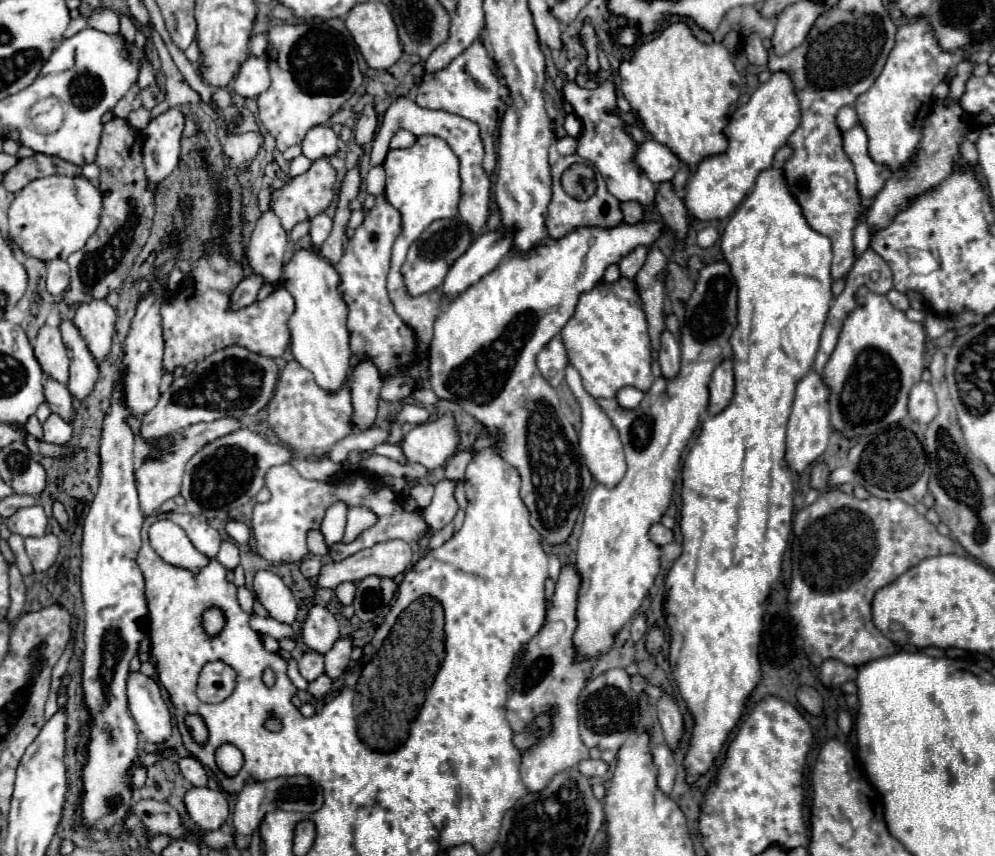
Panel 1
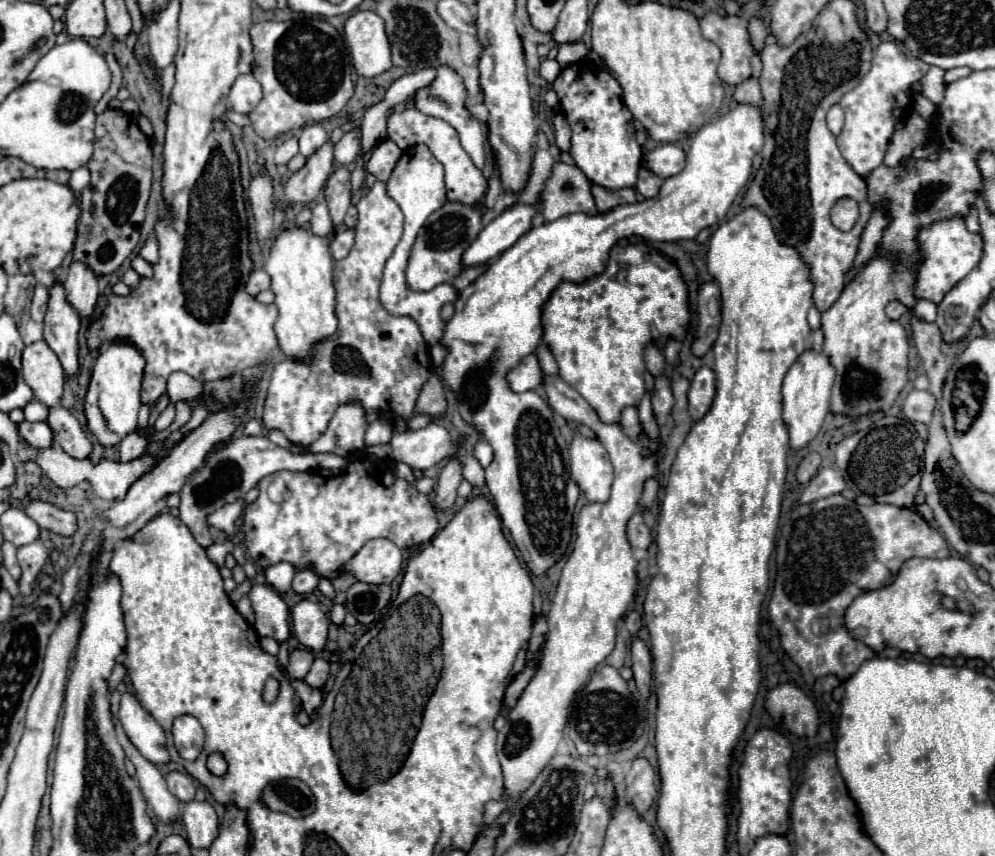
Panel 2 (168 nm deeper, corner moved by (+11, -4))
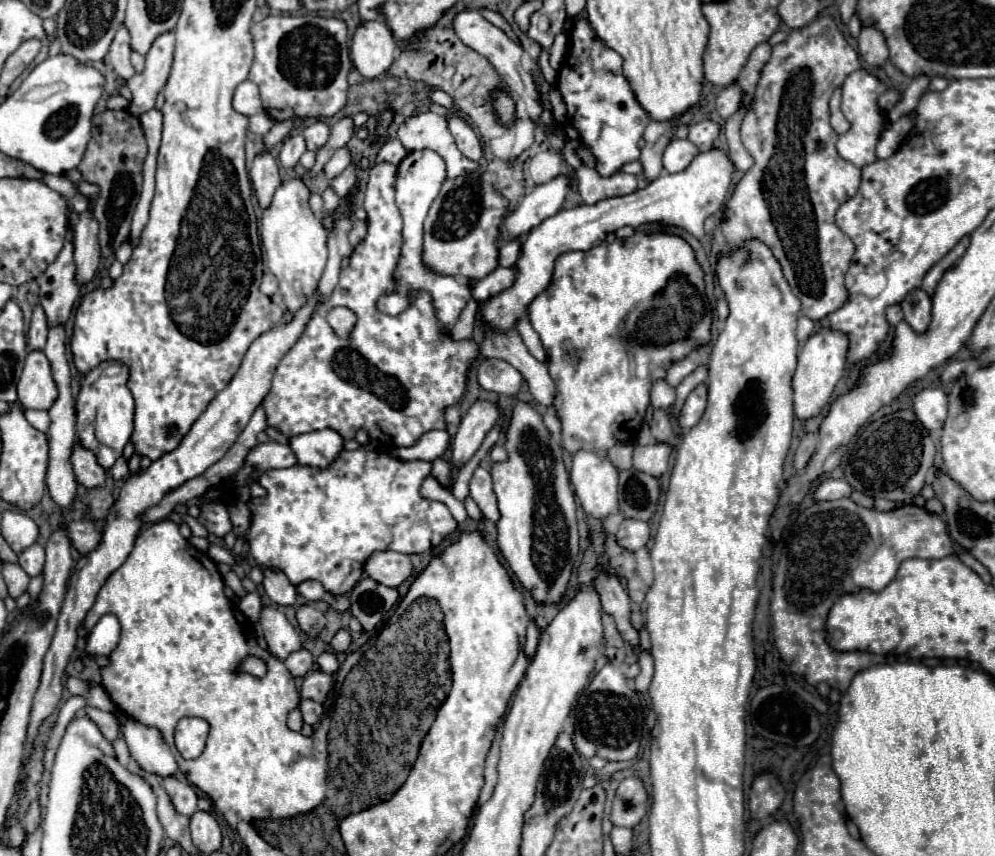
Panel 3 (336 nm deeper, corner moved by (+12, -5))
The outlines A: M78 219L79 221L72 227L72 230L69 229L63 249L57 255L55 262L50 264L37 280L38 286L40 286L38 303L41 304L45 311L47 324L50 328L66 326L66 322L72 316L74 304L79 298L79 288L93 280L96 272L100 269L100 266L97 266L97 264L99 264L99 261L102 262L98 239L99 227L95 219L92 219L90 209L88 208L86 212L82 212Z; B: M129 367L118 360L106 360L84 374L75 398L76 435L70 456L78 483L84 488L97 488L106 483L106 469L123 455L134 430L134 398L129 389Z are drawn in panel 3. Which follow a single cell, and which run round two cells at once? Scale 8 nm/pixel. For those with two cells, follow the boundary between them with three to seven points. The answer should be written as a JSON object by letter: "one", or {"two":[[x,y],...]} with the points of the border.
{"A":{"two":[[72,230],[71,242],[73,249],[72,260],[75,267],[74,277],[80,286]]},"B":{"two":[[77,439],[88,447],[96,459],[106,468]]}}

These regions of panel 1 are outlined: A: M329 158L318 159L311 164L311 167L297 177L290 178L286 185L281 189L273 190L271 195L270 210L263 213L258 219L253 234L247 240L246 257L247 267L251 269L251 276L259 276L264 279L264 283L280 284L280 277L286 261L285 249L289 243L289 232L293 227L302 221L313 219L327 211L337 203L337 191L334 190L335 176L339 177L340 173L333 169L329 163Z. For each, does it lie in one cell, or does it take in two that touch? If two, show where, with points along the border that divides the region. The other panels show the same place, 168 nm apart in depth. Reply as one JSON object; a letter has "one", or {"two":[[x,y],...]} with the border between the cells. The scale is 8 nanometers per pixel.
{"A":{"two":[[269,210],[274,212],[280,225],[288,233]]}}

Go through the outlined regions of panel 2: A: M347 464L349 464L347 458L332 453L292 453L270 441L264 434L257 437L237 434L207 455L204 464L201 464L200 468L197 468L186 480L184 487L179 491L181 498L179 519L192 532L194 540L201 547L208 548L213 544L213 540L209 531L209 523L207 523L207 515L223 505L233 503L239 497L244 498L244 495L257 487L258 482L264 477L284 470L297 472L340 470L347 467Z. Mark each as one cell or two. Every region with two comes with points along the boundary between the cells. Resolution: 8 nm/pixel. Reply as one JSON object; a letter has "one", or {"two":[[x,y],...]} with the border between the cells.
{"A":"one"}

